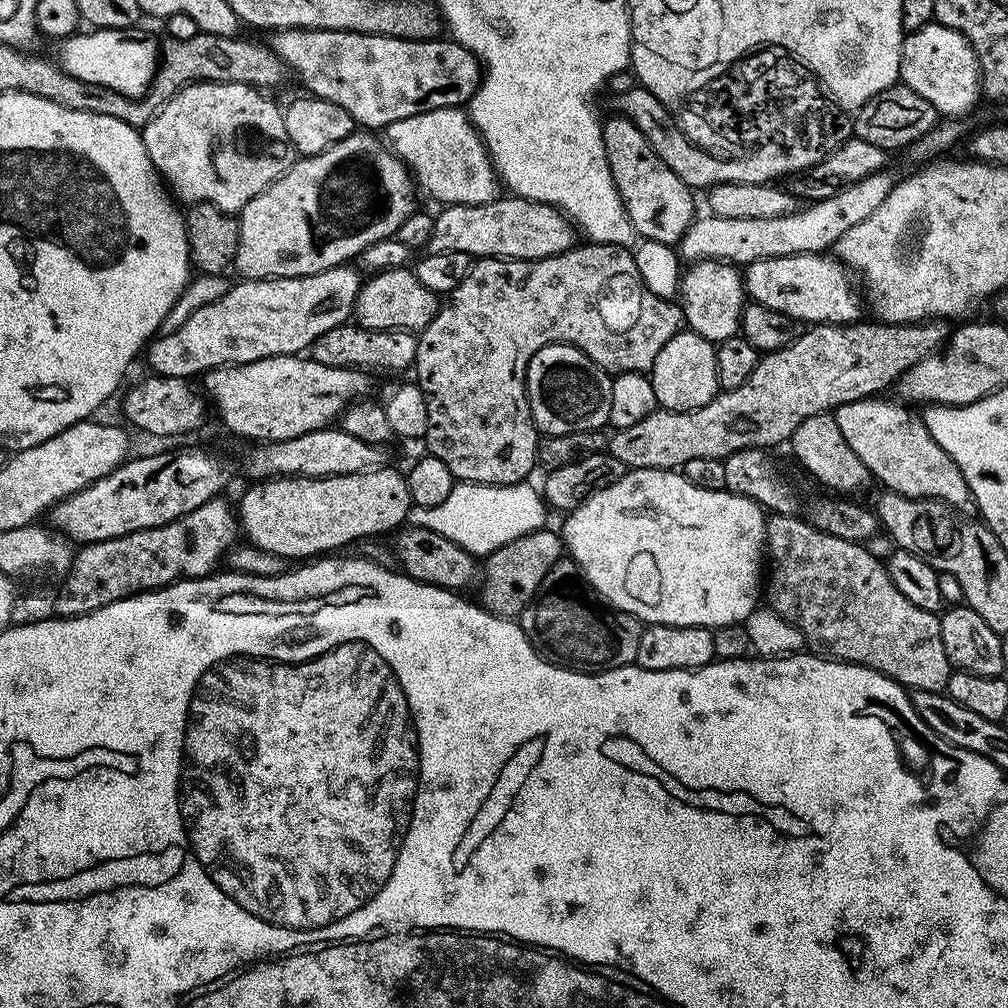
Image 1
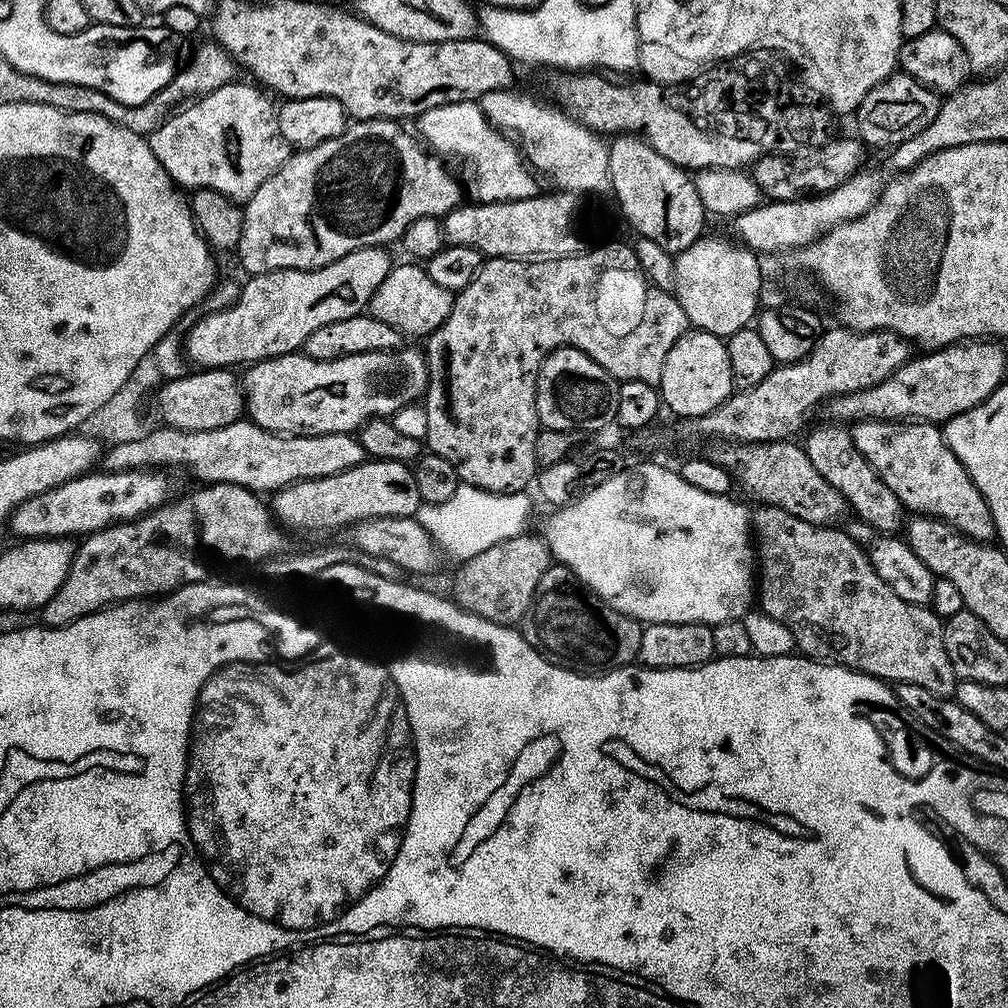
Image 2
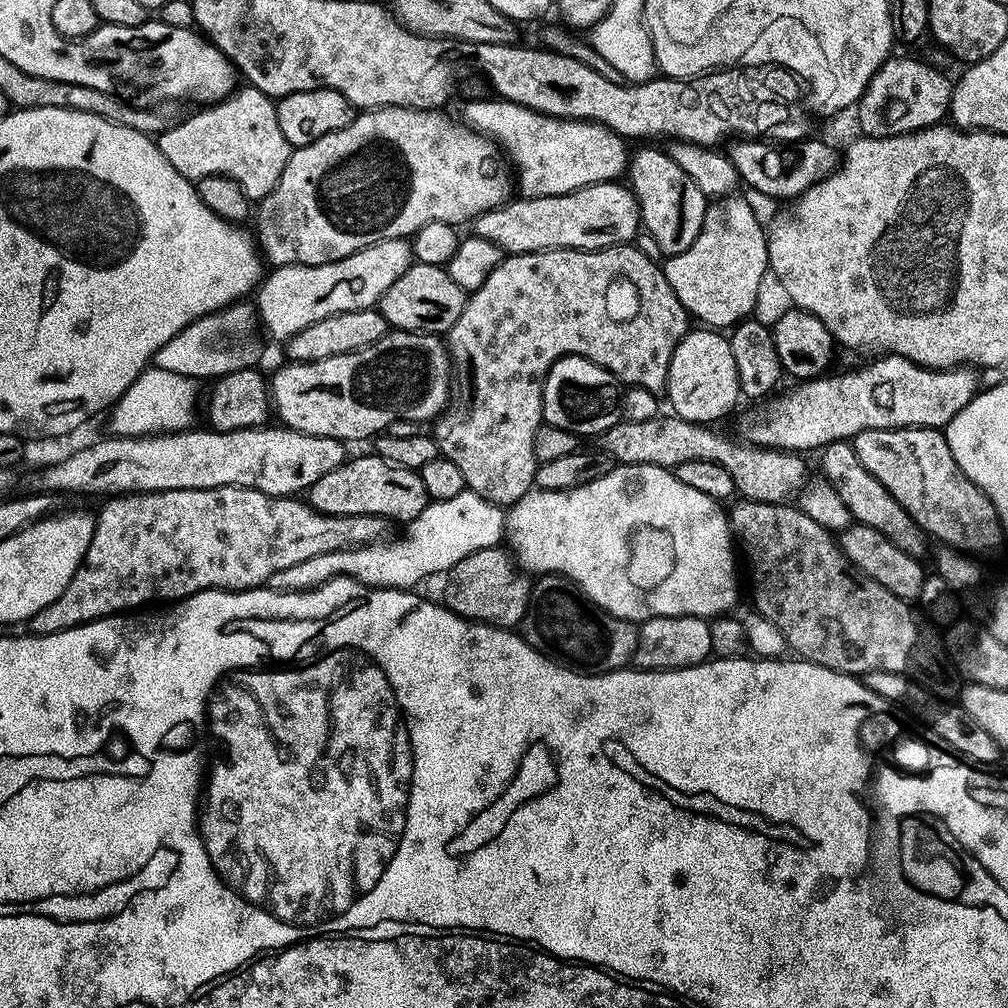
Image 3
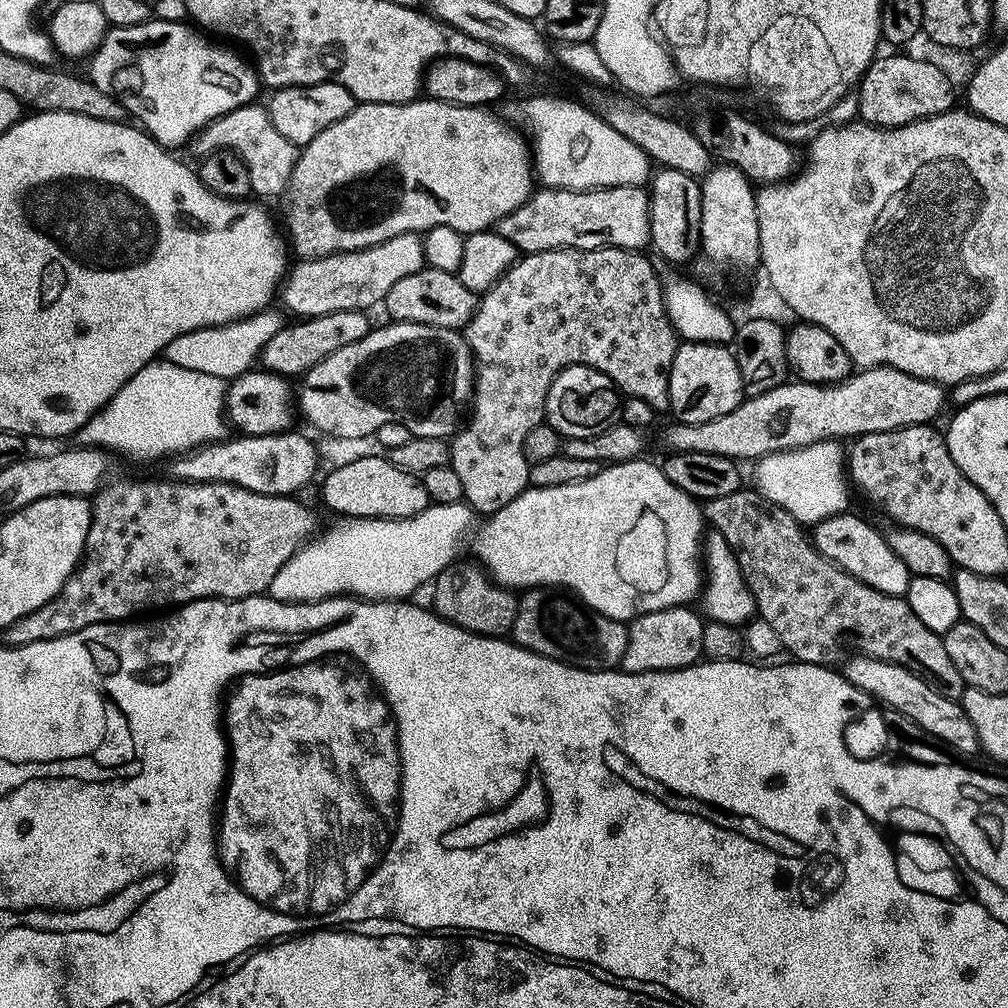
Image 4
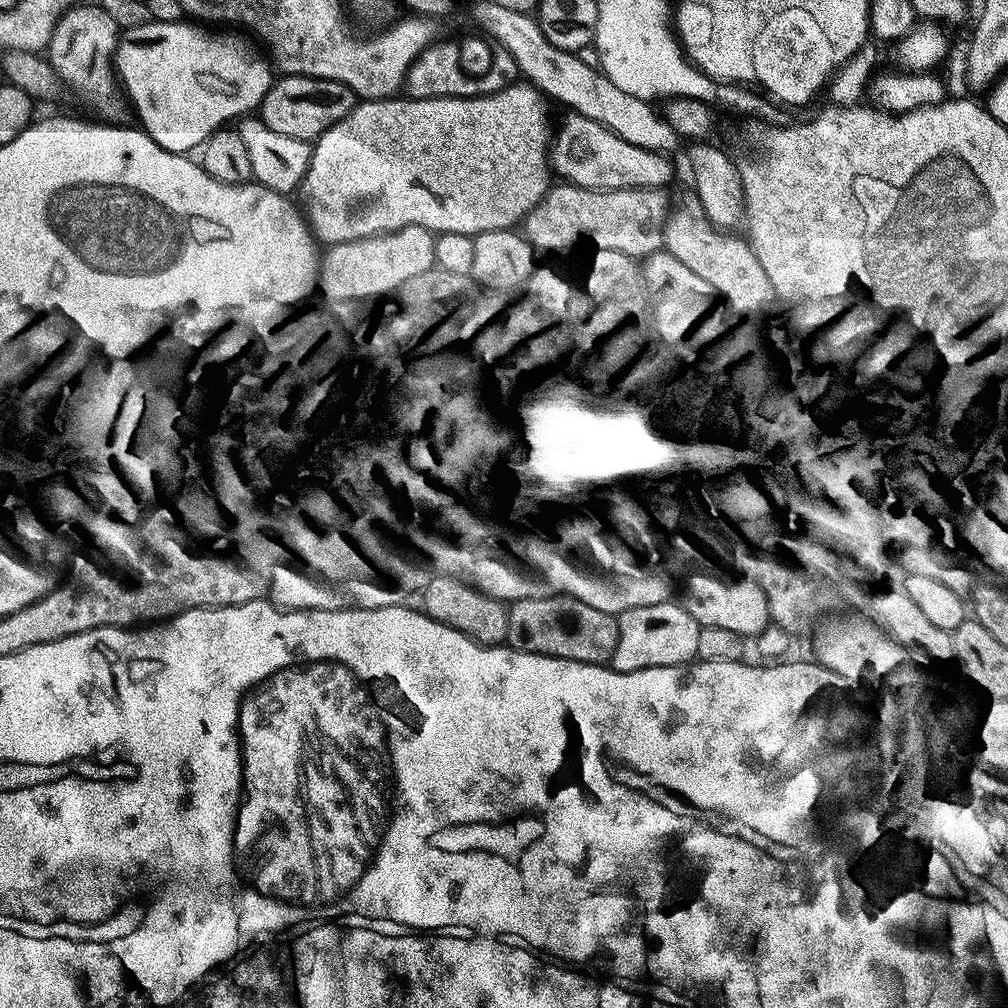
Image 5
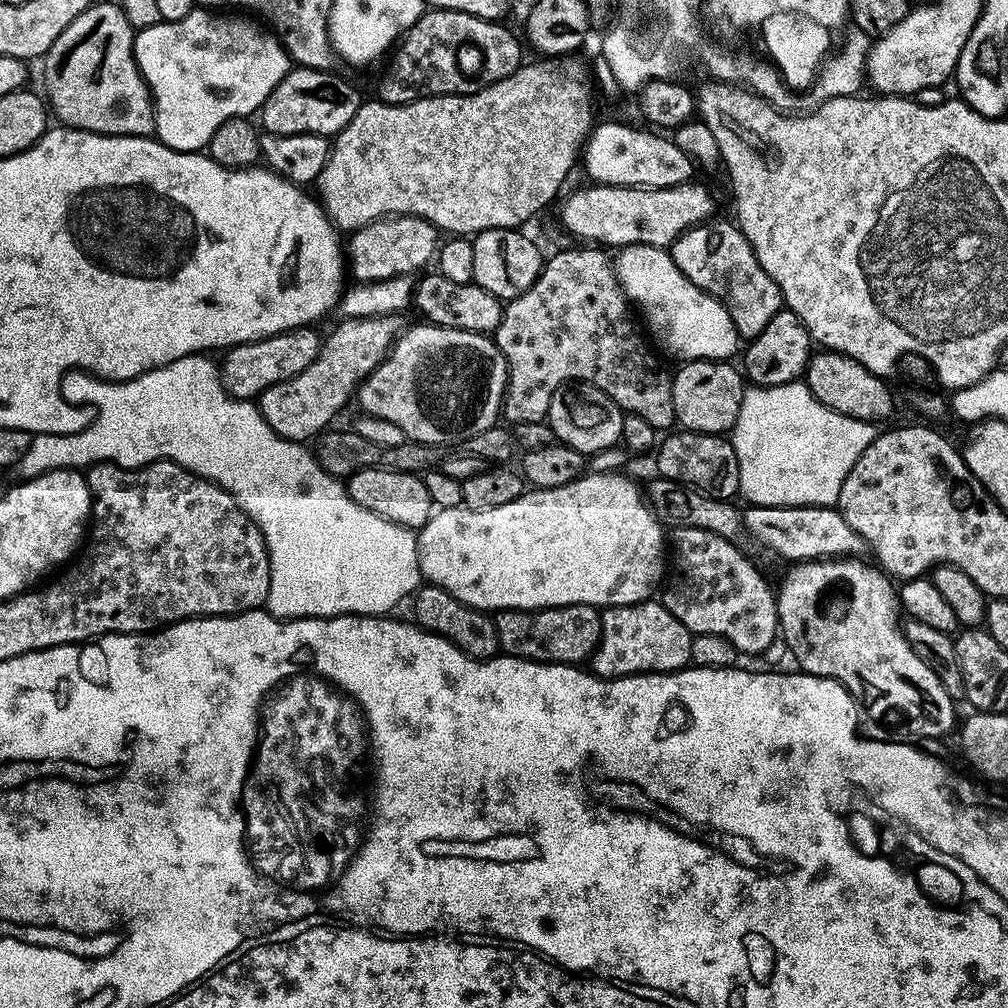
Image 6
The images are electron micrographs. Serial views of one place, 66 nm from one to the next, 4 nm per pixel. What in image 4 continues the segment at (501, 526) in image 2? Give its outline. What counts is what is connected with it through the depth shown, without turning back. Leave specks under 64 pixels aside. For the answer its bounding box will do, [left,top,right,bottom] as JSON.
[271,502,474,604]

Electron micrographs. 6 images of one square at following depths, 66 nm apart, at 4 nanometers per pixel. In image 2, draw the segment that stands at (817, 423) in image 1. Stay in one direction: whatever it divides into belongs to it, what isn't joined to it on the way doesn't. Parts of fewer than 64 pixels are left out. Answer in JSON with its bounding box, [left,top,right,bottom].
[802,422,906,534]

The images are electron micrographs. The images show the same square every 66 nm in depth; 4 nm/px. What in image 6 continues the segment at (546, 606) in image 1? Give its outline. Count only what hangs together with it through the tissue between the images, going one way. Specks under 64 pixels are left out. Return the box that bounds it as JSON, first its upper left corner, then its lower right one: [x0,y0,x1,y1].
[495,604,602,665]

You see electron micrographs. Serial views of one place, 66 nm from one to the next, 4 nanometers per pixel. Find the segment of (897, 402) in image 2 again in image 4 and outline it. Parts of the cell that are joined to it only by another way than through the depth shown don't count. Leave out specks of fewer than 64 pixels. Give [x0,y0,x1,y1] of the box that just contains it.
[664,366,945,462]

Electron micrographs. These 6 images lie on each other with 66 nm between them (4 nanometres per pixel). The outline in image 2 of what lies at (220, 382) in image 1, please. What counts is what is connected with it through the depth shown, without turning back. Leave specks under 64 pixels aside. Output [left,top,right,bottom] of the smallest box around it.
[242,346,428,436]

